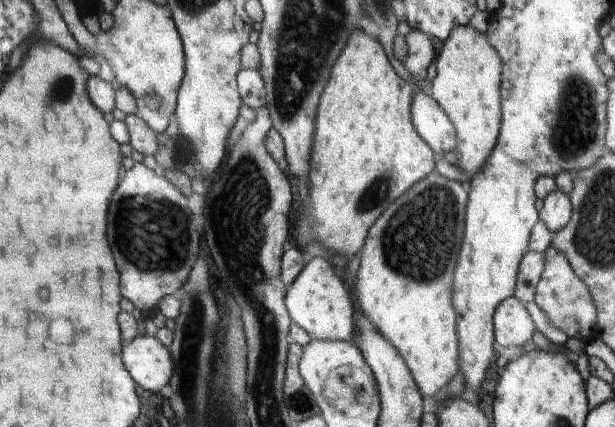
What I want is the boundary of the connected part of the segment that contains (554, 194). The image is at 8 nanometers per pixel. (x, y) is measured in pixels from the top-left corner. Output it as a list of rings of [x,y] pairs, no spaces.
[[[557,187],[543,200],[544,206],[539,212],[539,221],[542,221],[554,236],[571,222],[573,214],[571,198]]]

